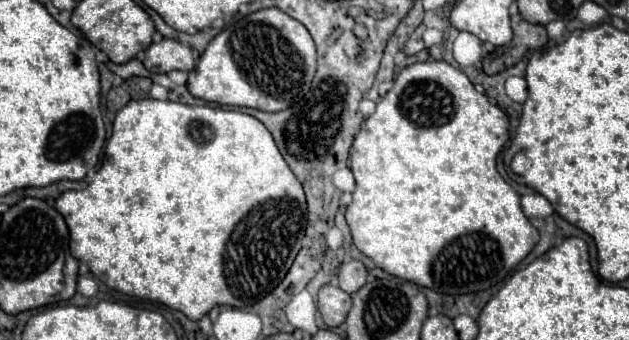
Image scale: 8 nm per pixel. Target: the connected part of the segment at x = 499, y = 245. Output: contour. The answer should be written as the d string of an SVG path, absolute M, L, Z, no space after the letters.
M427 60L419 64L411 64L403 68L397 78L395 86L377 102L375 112L363 122L359 134L353 142L353 156L351 156L351 170L357 180L357 188L353 192L353 202L347 206L345 218L351 228L351 236L355 246L373 260L373 264L387 274L393 274L397 278L403 278L407 282L413 282L417 286L431 288L441 294L471 294L479 290L487 290L493 284L499 284L509 276L509 272L533 250L533 246L539 242L539 232L533 228L533 224L527 220L527 216L521 210L519 194L501 178L497 172L497 154L509 140L509 120L503 114L503 110L489 102L489 98L475 90L471 80L457 68L453 68L447 62Z

